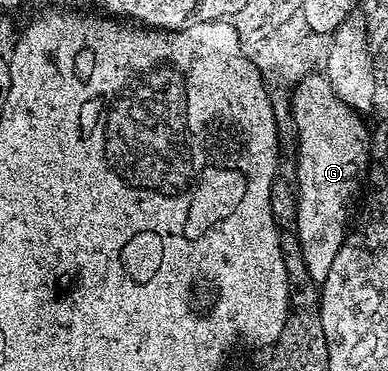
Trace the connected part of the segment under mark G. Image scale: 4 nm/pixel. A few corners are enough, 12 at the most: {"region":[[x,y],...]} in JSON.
{"region":[[322,74],[293,89],[296,231],[320,286],[372,159],[365,119]]}

